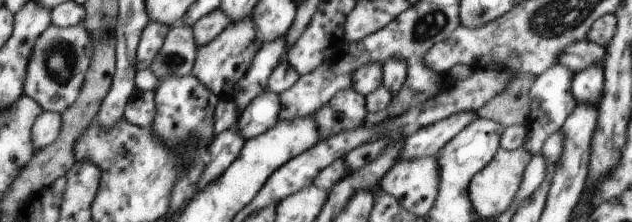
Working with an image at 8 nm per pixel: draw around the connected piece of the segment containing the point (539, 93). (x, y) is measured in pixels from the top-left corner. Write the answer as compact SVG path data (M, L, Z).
M557 63L545 73L538 75L532 83L529 92L530 112L524 125L526 136L522 145L532 157L543 151L542 147L547 137L562 129L563 123L578 105L572 94L573 80L574 72L572 69L569 66Z

